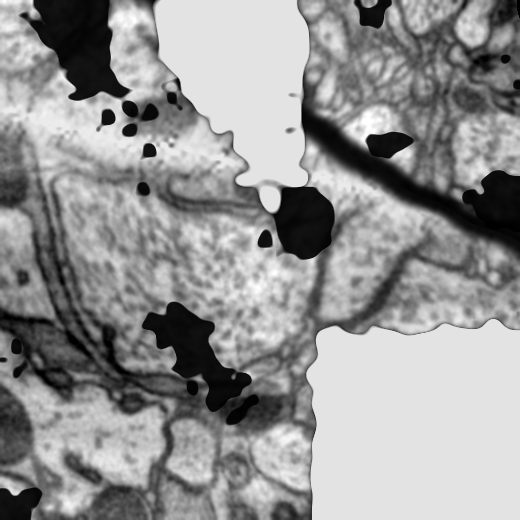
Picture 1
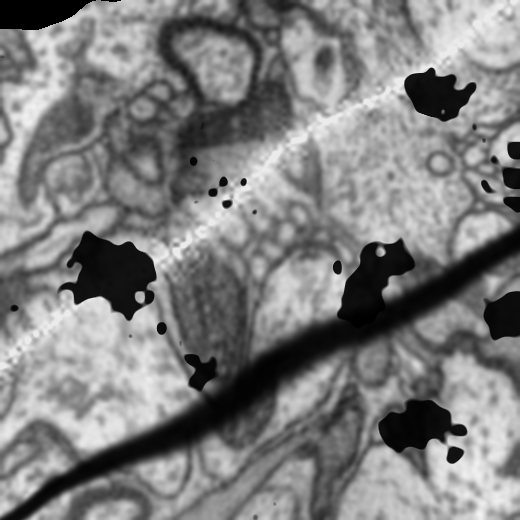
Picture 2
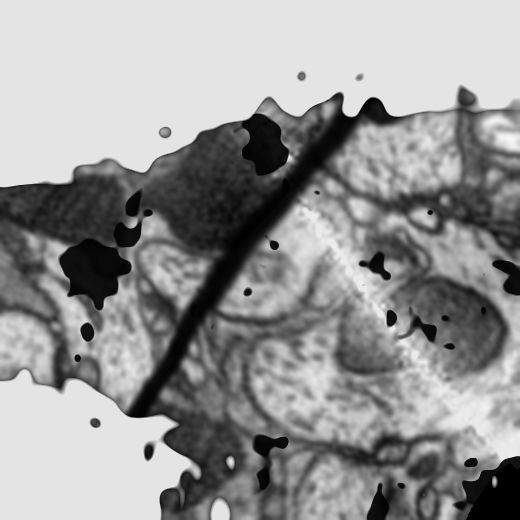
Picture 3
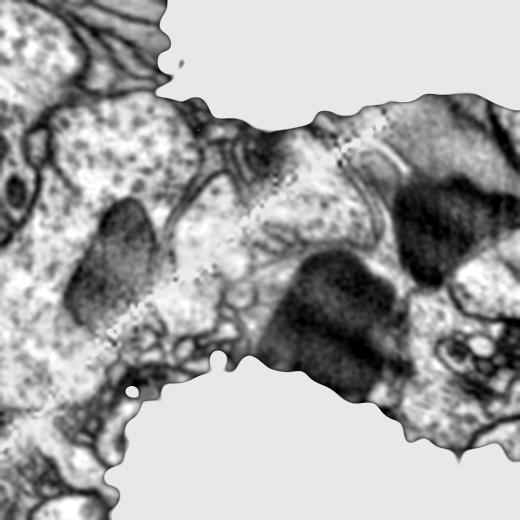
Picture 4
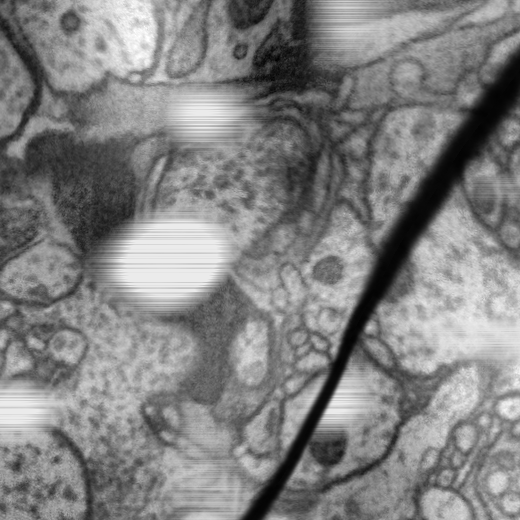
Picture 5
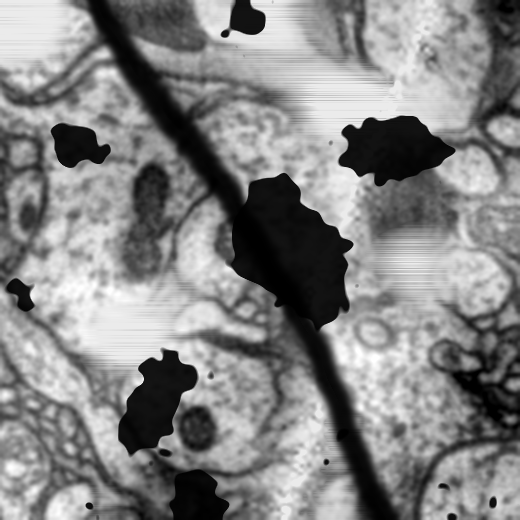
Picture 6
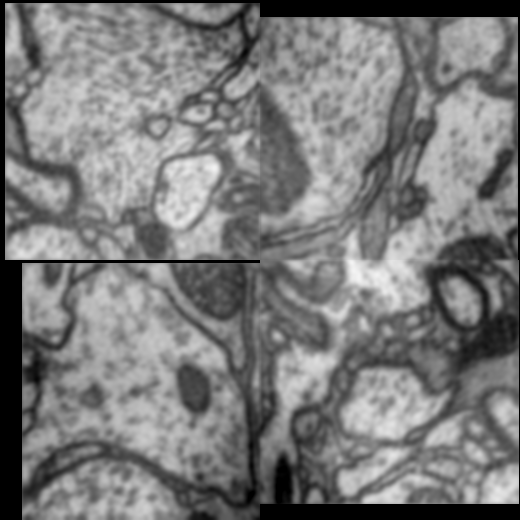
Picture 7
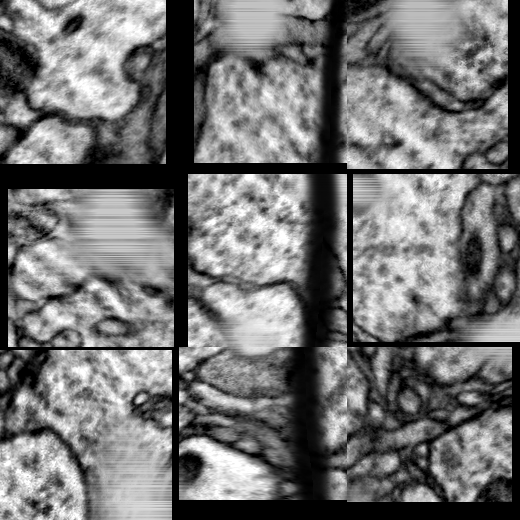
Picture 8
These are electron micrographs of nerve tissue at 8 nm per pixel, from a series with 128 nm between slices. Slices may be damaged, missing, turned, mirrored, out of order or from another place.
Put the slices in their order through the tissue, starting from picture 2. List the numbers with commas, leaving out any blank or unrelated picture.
2, 7, 1, 8, 6, 5, 4, 3

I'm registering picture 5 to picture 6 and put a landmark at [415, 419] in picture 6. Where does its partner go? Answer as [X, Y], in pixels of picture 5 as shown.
[95, 412]

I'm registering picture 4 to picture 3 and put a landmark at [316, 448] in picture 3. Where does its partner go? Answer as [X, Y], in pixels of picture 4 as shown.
[109, 97]

